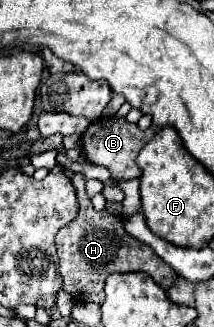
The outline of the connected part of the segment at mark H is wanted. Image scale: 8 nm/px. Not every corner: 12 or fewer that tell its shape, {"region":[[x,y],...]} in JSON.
{"region":[[81,209],[55,237],[63,291],[101,305],[105,277],[143,271],[163,289],[177,271],[95,211]]}

